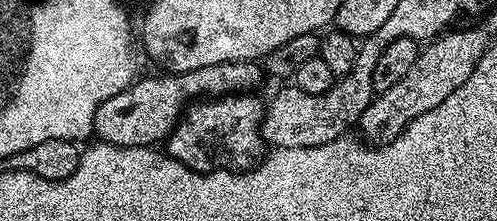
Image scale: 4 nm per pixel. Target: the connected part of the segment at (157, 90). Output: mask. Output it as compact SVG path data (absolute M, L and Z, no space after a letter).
M256 61L224 62L211 64L207 68L195 68L186 74L161 77L165 78L138 77L123 92L111 96L111 100L98 106L93 121L96 137L100 141L110 142L112 146L152 147L154 144L164 143L173 127L180 122L190 100L208 100L226 94L256 91L256 86L260 84L261 78L263 79L263 70Z

